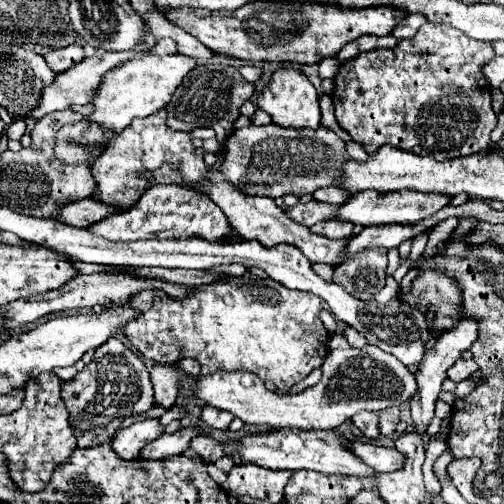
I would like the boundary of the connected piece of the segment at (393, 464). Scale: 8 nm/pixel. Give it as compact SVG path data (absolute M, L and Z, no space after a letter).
M354 441L352 451L370 467L376 471L398 471L404 467L404 455L398 449L388 449L388 447L378 447L370 441Z

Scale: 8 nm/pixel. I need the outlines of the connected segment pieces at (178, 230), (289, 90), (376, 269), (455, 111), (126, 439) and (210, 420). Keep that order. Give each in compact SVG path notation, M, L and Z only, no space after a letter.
M150 187L140 201L120 215L112 215L94 223L90 233L100 235L110 241L138 241L138 239L206 239L212 243L230 243L238 239L236 231L230 227L224 213L198 191L190 187Z
M280 69L272 75L270 85L258 95L258 107L264 109L270 117L272 123L280 125L280 127L292 127L292 129L316 129L320 125L320 107L318 107L318 93L314 89L314 85L298 71L298 69Z
M386 247L360 251L356 257L348 259L348 263L334 267L334 281L338 281L350 295L356 295L356 299L364 299L366 303L372 301L386 285L386 253Z
M424 23L414 39L400 41L396 49L374 49L374 51L362 53L356 59L350 59L348 63L340 65L338 75L334 77L334 93L332 93L338 125L344 131L348 131L348 135L356 143L360 143L366 149L368 155L372 151L378 151L382 145L400 147L400 149L412 151L416 155L444 155L446 161L448 159L456 159L456 157L464 157L464 155L480 153L480 151L484 151L488 147L490 131L496 127L496 113L492 111L492 105L490 105L492 87L488 87L488 81L484 79L484 73L482 73L482 67L486 63L490 63L492 59L494 59L494 49L492 49L490 43L476 43L476 39L468 39L468 35L464 35L462 31L456 31L454 27L440 27L440 25L434 25L434 23Z
M142 419L132 423L128 429L120 429L112 441L112 449L122 459L138 459L140 449L162 433L164 427L160 425L160 419Z
M204 407L202 413L200 413L200 421L208 427L214 427L214 429L228 429L228 425L232 423L234 415L228 415L228 411L220 411L216 407Z

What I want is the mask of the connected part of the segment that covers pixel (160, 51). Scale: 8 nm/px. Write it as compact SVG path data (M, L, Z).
M160 39L156 43L156 47L152 49L152 53L154 55L172 55L172 53L176 53L176 43L172 39Z

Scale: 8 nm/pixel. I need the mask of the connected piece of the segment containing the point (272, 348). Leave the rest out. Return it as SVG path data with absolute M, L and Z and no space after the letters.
M228 275L226 283L202 285L202 291L196 291L196 295L192 295L192 299L184 299L184 303L172 303L172 299L164 299L164 295L136 295L134 307L142 313L142 317L128 323L124 335L138 349L138 353L162 365L192 357L200 363L198 377L212 375L214 371L250 371L262 381L274 381L274 385L286 393L312 369L318 369L328 355L330 335L318 317L322 311L320 299L308 291L288 291L274 279Z

